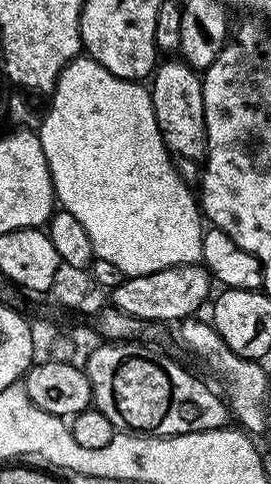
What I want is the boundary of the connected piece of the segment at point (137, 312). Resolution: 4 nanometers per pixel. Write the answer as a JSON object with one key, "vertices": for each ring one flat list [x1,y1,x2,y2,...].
{"vertices":[[170,266,161,272,153,272,136,278,124,277,121,284,117,284,109,291,110,305,116,310,125,312,144,324,151,322,172,322,178,324,190,319,191,314,203,301,208,301,212,293,213,279,206,266]]}

